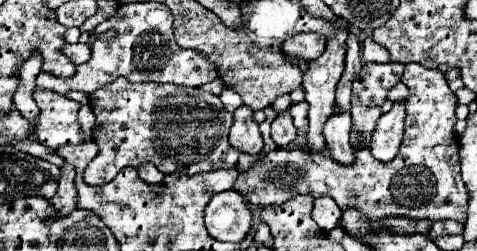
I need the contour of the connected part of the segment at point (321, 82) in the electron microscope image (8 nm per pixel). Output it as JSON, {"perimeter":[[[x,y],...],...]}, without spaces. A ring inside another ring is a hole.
{"perimeter":[[[338,29],[336,35],[328,37],[324,55],[318,57],[316,61],[312,61],[308,65],[308,71],[304,73],[304,83],[302,85],[304,85],[306,101],[310,105],[310,111],[308,111],[308,121],[310,121],[310,125],[308,125],[308,149],[314,151],[314,153],[320,153],[326,147],[326,141],[324,141],[324,135],[322,135],[322,127],[324,127],[324,119],[328,119],[328,115],[332,115],[334,91],[336,91],[336,85],[338,85],[338,81],[342,77],[342,71],[344,71],[348,35],[350,35],[348,29]]]}

